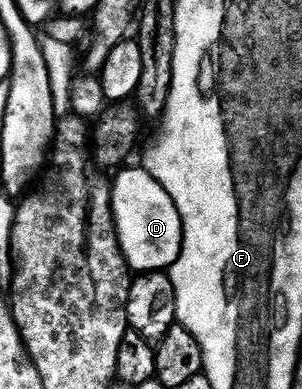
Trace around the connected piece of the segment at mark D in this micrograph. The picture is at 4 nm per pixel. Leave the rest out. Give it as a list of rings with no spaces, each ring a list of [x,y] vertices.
[[[127,166],[122,169],[118,173],[119,176],[116,180],[113,180],[111,184],[111,209],[113,210],[113,214],[115,215],[115,229],[117,230],[117,234],[119,235],[119,245],[121,246],[121,250],[123,251],[123,257],[127,259],[128,268],[134,270],[136,273],[142,274],[144,272],[162,272],[164,270],[170,269],[171,265],[177,262],[177,258],[181,254],[181,246],[183,245],[183,219],[181,218],[181,214],[177,210],[177,206],[173,202],[173,198],[171,195],[167,193],[166,188],[161,186],[161,182],[159,180],[154,180],[151,176],[150,171],[146,167],[143,168],[131,168],[132,166]]]

